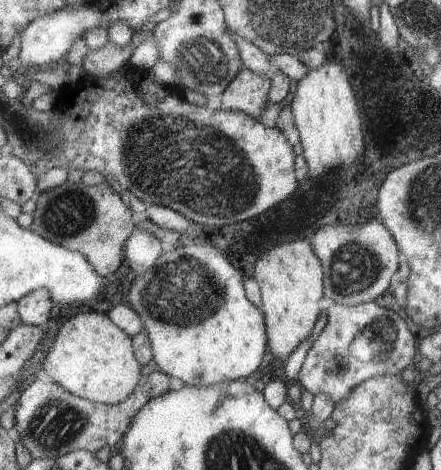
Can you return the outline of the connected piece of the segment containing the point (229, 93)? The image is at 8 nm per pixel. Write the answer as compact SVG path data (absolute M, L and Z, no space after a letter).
M243 70L239 76L231 82L231 86L223 92L223 102L221 110L237 110L237 112L247 112L249 116L263 120L259 114L263 112L265 104L269 104L269 92L273 88L273 78L261 76L253 70Z

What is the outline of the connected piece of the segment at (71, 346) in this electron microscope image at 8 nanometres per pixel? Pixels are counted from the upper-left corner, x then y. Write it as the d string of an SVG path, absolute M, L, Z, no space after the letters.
M83 310L57 330L57 336L41 364L43 372L75 396L107 406L115 406L131 398L143 380L133 336L119 328L111 316L93 310Z

